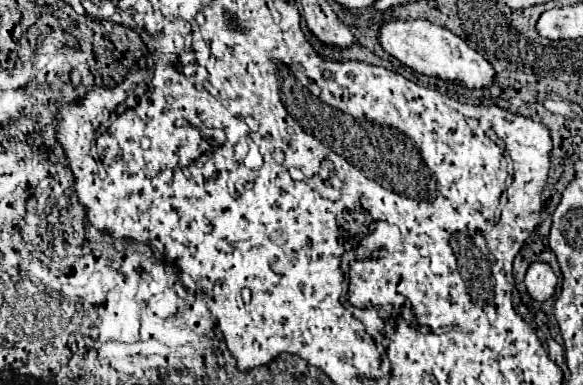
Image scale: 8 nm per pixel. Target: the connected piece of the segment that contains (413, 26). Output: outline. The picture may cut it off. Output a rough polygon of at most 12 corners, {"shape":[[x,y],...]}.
{"shape":[[428,20],[386,22],[380,44],[402,64],[470,90],[496,70]]}

